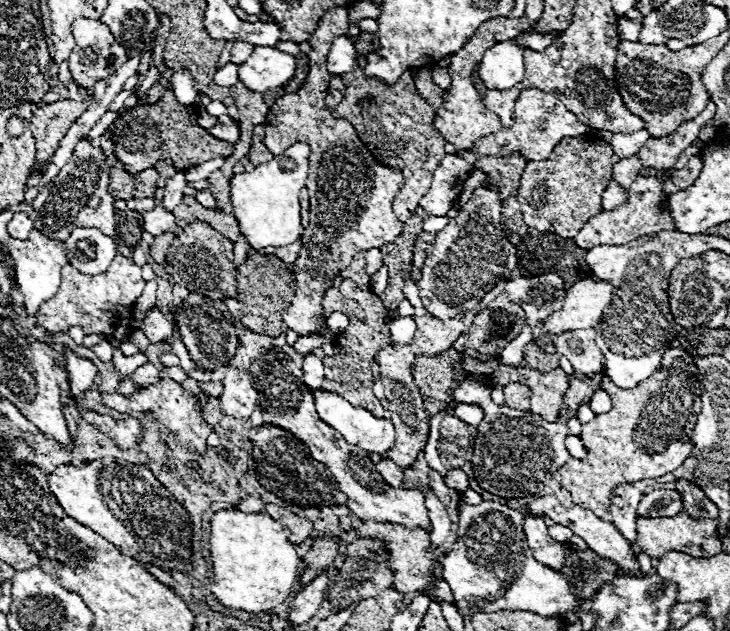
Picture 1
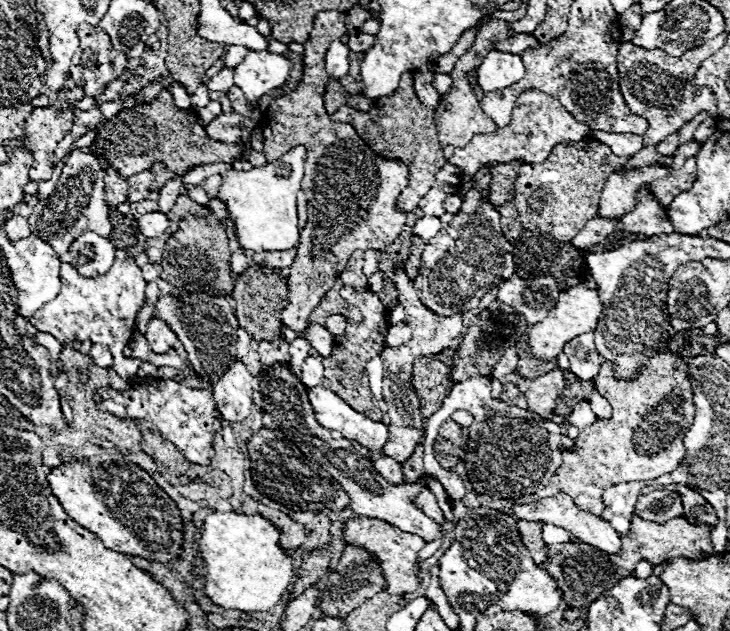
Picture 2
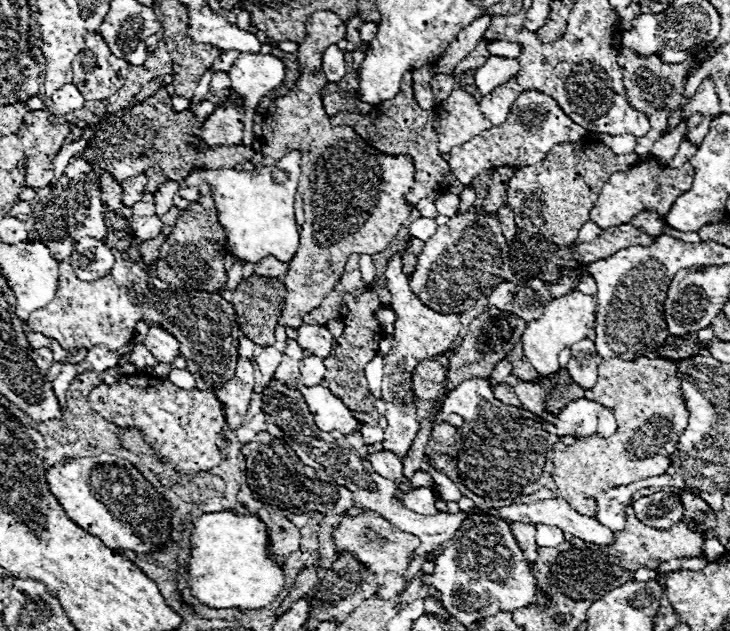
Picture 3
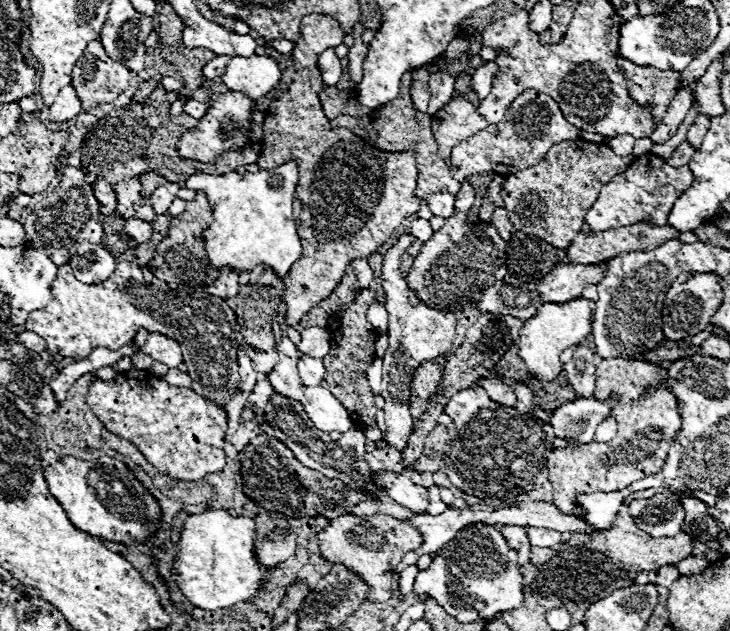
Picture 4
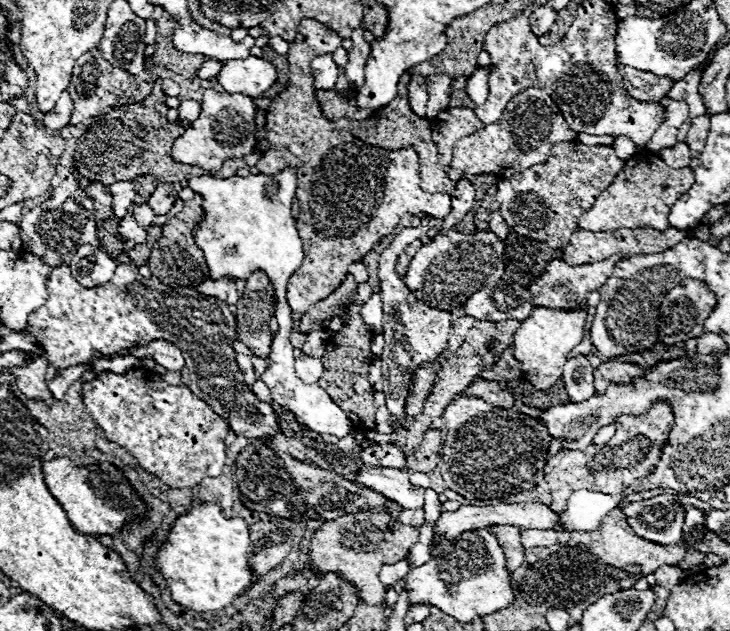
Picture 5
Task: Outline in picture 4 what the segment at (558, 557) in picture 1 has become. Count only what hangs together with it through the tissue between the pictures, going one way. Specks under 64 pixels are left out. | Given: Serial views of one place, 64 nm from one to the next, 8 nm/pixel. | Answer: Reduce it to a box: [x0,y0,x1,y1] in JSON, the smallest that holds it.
[502,526,530,566]

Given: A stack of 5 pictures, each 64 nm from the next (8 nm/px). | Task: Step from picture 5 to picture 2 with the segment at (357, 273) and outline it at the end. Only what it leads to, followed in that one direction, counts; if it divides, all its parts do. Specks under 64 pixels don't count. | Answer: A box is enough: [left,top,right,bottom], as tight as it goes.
[364,250,378,276]

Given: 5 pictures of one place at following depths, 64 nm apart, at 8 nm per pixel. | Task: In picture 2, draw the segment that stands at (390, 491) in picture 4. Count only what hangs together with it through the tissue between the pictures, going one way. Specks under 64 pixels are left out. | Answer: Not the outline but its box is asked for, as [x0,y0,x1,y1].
[414,488,444,524]

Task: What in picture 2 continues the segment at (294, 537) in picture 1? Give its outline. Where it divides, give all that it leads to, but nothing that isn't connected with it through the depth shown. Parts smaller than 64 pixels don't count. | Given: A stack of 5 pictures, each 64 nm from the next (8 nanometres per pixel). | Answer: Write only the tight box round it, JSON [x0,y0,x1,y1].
[258,504,306,550]

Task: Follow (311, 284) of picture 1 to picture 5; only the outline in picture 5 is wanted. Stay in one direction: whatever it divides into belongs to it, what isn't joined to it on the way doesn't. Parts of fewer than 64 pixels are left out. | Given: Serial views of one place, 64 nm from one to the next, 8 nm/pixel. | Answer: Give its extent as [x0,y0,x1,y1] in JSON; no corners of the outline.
[256,18,452,320]

